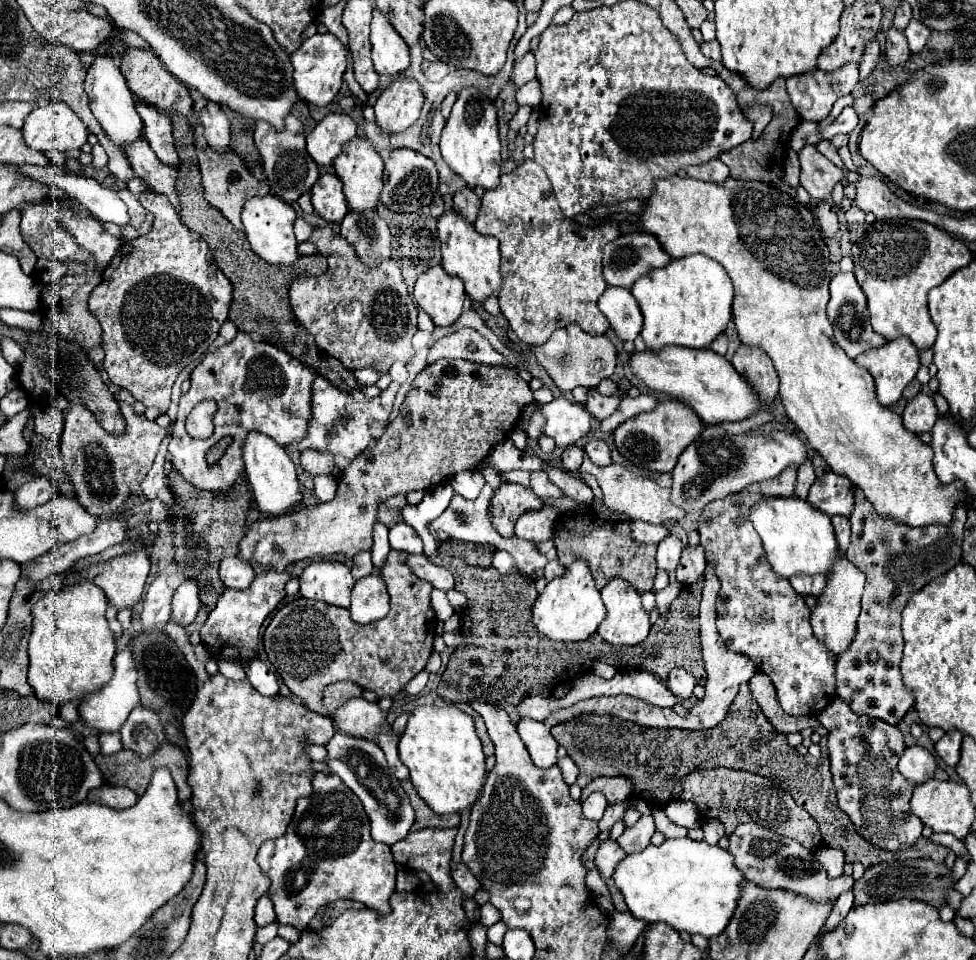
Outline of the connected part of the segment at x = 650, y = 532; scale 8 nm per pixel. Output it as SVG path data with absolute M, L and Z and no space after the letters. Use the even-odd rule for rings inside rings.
M628 520L632 526L632 538L642 544L660 544L668 536L668 528L662 524L648 524L644 520Z

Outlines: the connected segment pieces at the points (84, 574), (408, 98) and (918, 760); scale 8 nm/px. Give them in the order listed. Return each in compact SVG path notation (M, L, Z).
M136 550L136 552L124 554L124 556L118 556L114 560L108 560L104 564L92 564L92 566L80 570L80 572L68 574L64 584L66 586L74 586L78 582L94 582L96 586L100 586L104 590L108 602L112 606L116 606L118 610L122 610L122 608L132 608L140 600L140 596L144 592L148 570L150 570L150 560L148 560L146 550Z
M404 76L390 84L374 104L376 126L380 132L396 134L406 130L414 120L418 120L424 104L422 88L416 80L406 80Z
M918 744L906 746L904 752L902 752L902 756L900 756L898 770L908 780L912 780L916 784L922 784L922 782L934 778L936 760L934 760L934 756L926 748L922 748Z

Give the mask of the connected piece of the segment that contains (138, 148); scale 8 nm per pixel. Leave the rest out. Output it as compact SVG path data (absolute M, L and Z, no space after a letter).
M138 140L138 144L126 146L126 156L130 160L130 166L134 168L134 174L142 178L154 192L166 194L176 212L180 212L176 192L176 170L162 164L146 140Z

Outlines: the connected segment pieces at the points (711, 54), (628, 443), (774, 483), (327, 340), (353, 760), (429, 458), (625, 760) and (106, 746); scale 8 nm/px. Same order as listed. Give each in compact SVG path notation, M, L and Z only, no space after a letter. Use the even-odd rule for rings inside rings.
M718 40L702 42L700 48L702 48L702 54L704 54L706 58L712 58L712 60L720 60L720 58L722 58L722 56L720 56L720 44L718 44Z
M662 400L654 410L638 414L620 424L620 428L616 428L612 436L618 452L626 460L630 460L638 468L662 474L672 472L678 456L690 444L690 440L698 436L698 430L702 430L702 422L690 406L686 406L680 400Z
M788 466L780 476L772 480L764 480L758 484L750 484L750 488L744 488L738 496L726 496L722 500L714 500L714 504L708 504L698 522L698 534L700 534L700 546L706 552L706 560L714 566L714 574L722 582L720 594L718 594L718 634L722 636L726 648L730 652L738 652L754 660L758 664L758 670L768 674L768 678L774 682L774 688L778 692L778 700L784 708L784 712L792 716L808 716L822 712L828 704L836 700L836 658L818 644L818 640L812 634L810 628L810 608L804 600L804 596L798 596L788 580L782 580L778 576L762 552L760 536L756 534L748 510L764 498L790 498L794 496L796 486L796 468Z
M314 228L310 242L328 258L326 276L302 276L290 288L290 304L296 320L314 336L316 346L338 358L346 368L360 370L376 364L386 374L392 362L410 362L414 358L412 336L416 334L418 308L412 302L400 266L394 260L378 268L366 268L354 256L350 244L330 228Z
M336 732L332 736L332 740L326 744L326 752L328 754L324 758L324 764L332 770L332 774L340 776L364 804L372 826L372 838L388 846L402 840L410 832L410 826L414 824L414 810L398 778L394 776L394 772L390 772L384 752L374 742L354 738L342 732Z
M452 358L428 364L412 380L412 386L400 406L398 416L388 424L382 438L378 438L370 450L366 450L342 470L336 498L332 502L318 504L312 508L300 506L294 514L252 522L240 542L240 558L252 564L264 564L272 566L274 570L284 570L288 564L306 558L324 558L332 554L354 556L360 550L370 550L372 526L376 522L378 504L382 504L382 500L396 494L408 494L412 490L428 490L440 482L450 480L462 470L474 470L498 442L510 436L524 406L532 402L534 398L528 382L524 382L514 368L482 366L476 362Z
M750 682L742 684L738 696L728 708L726 718L708 730L678 730L678 728L642 728L628 720L616 716L590 716L580 714L568 722L560 722L552 728L552 736L560 746L568 750L568 756L578 764L580 776L578 786L588 786L598 776L628 776L636 790L634 796L644 800L650 808L666 806L680 792L682 776L690 774L696 768L734 768L748 770L766 778L778 778L784 784L784 790L818 822L822 840L826 846L840 848L846 852L848 862L862 862L866 868L878 862L902 860L902 858L934 858L942 862L948 856L946 846L938 846L928 838L918 838L910 848L898 852L874 848L864 840L856 830L852 820L838 808L836 792L830 774L828 758L802 756L792 748L782 732L778 732L762 708L750 694Z
M102 732L100 734L100 748L102 748L102 754L114 754L114 752L122 750L120 732Z

